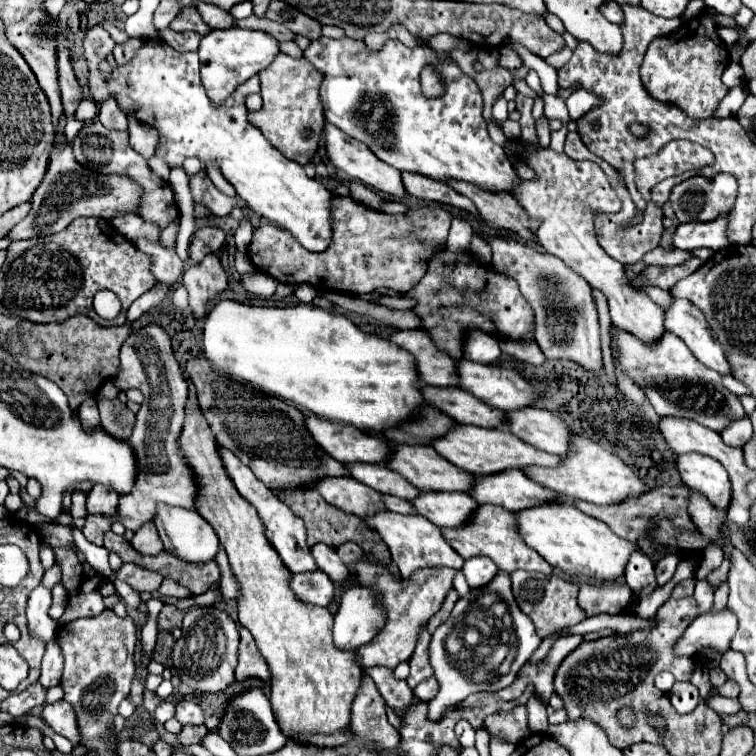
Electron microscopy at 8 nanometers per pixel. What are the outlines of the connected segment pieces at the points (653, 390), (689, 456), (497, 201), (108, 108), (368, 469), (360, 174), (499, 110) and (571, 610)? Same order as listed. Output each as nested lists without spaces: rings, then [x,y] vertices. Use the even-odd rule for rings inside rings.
[[[610,325],[610,347],[616,351],[614,361],[618,363],[620,371],[642,387],[658,415],[686,417],[714,431],[722,431],[732,419],[744,415],[738,397],[722,385],[720,373],[696,361],[688,345],[684,345],[684,341],[680,341],[680,337],[674,333],[664,331],[656,345],[644,345],[644,341],[632,337],[628,331]]]
[[[684,453],[678,455],[678,471],[682,481],[692,489],[710,499],[710,503],[718,509],[726,509],[730,505],[730,481],[726,469],[712,459],[700,457],[700,453]]]
[[[450,181],[448,185],[460,195],[466,195],[492,227],[510,229],[522,239],[534,239],[534,231],[540,223],[528,219],[526,211],[520,209],[510,193],[484,193],[484,189],[468,185],[468,181]]]
[[[108,99],[108,101],[102,103],[100,113],[98,113],[98,119],[104,121],[104,127],[110,127],[110,129],[124,131],[124,129],[128,127],[128,119],[126,119],[126,115],[116,107],[116,101],[114,101],[114,99]]]
[[[350,463],[348,465],[350,477],[356,481],[388,495],[396,495],[400,499],[414,499],[418,495],[418,489],[404,481],[398,473],[390,471],[384,465],[372,465],[372,463]]]
[[[328,123],[324,127],[324,135],[326,135],[326,155],[328,155],[330,163],[336,169],[344,171],[348,177],[354,177],[354,179],[362,181],[370,189],[376,189],[376,191],[394,195],[398,199],[404,199],[406,197],[402,179],[400,179],[400,171],[398,169],[392,169],[392,165],[380,161],[362,141],[352,141],[352,137],[346,137],[346,133],[342,129],[336,129],[334,125],[328,125]]]
[[[500,95],[498,99],[496,99],[496,103],[492,105],[492,117],[496,119],[496,121],[504,121],[506,117],[508,117],[508,111],[506,111],[506,99]]]
[[[514,571],[512,575],[512,591],[516,597],[518,607],[534,621],[538,637],[546,637],[562,627],[572,627],[586,619],[586,613],[578,607],[576,597],[578,597],[578,583],[562,579],[560,575],[542,575],[542,573],[532,573],[532,571]]]

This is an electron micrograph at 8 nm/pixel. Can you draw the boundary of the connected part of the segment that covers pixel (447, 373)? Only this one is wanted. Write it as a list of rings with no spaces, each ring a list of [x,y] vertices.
[[[420,329],[396,331],[390,335],[390,341],[414,355],[416,373],[422,385],[440,385],[440,387],[456,385],[454,379],[456,361],[450,359],[448,353],[436,349],[424,331]]]

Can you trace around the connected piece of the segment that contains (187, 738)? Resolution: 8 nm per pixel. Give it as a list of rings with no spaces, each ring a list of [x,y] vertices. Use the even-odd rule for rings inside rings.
[[[186,725],[186,727],[182,727],[182,731],[176,735],[176,739],[178,739],[178,743],[182,743],[182,745],[192,745],[192,743],[200,743],[200,739],[204,737],[208,733],[208,729],[204,727],[204,725]]]

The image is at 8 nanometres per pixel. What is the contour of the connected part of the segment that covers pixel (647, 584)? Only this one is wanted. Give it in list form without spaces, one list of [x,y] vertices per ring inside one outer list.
[[[638,549],[632,551],[632,557],[628,559],[624,577],[626,577],[626,583],[630,585],[630,589],[636,591],[638,597],[648,595],[656,587],[654,563],[644,553],[640,553]]]

